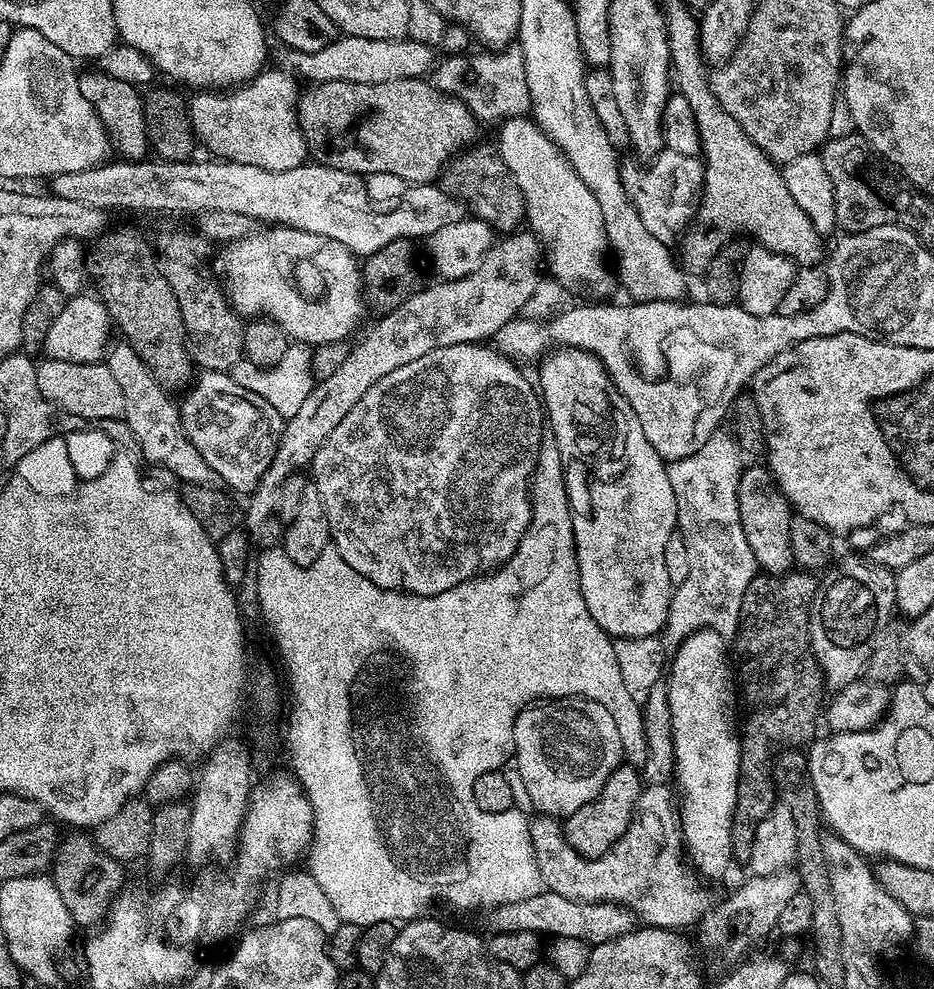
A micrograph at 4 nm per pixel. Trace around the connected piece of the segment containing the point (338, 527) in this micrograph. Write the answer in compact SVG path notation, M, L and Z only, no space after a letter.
M483 343L430 350L430 354L422 354L422 358L414 358L414 362L398 366L398 370L390 370L386 378L378 378L378 382L358 398L354 410L334 426L330 438L318 446L310 465L310 480L318 494L322 494L331 543L346 563L368 579L368 583L392 592L407 592L410 596L433 596L491 573L516 553L532 521L532 475L546 435L546 413L541 397L533 381L531 384L516 368L519 367L508 357Z

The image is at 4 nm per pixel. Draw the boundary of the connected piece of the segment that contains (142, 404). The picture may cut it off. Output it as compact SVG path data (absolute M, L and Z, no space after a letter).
M127 342L113 343L106 353L106 363L110 374L118 378L122 394L126 398L123 420L128 423L134 444L152 464L161 464L172 476L177 476L184 484L201 484L213 486L217 483L214 470L210 470L206 458L194 450L194 442L184 433L180 421L180 410L177 401L171 400L169 393L154 378L154 374L142 362L136 351Z

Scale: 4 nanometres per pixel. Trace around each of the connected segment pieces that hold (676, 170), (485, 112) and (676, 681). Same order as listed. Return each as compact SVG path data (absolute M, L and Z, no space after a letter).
M664 148L651 157L649 164L652 164L649 168L643 168L640 164L625 163L620 177L646 230L671 245L692 223L700 206L700 197L704 195L704 161L700 156L687 156Z
M511 44L501 50L481 53L464 53L441 59L433 69L432 83L444 93L458 97L474 113L477 121L500 122L527 115L531 111L531 104L526 83L525 56L520 46Z
M713 628L690 634L671 657L672 678L666 682L682 844L691 867L705 881L718 879L720 872L733 863L731 822L738 790L741 737L732 701L734 676L728 673L724 644L725 637Z

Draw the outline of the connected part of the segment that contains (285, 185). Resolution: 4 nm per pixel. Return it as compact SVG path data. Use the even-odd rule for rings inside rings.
M212 160L212 168L208 168L208 196L216 200L216 212L244 214L264 224L322 234L342 242L358 258L374 254L374 250L382 250L382 246L398 238L433 236L442 226L466 216L465 205L435 183L405 187L393 208L379 212L364 184L365 177L357 172L334 170L319 162L305 162L292 170L268 171L245 163Z

